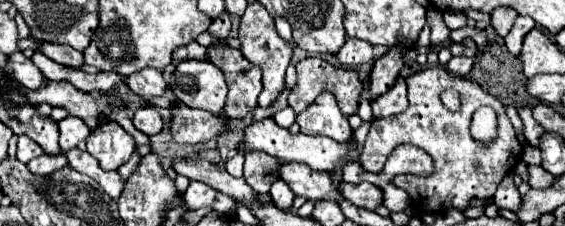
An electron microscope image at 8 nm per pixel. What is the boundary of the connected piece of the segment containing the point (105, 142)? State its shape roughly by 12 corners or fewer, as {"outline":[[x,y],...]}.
{"outline":[[102,123],[86,139],[88,153],[114,171],[136,149],[118,123]]}

